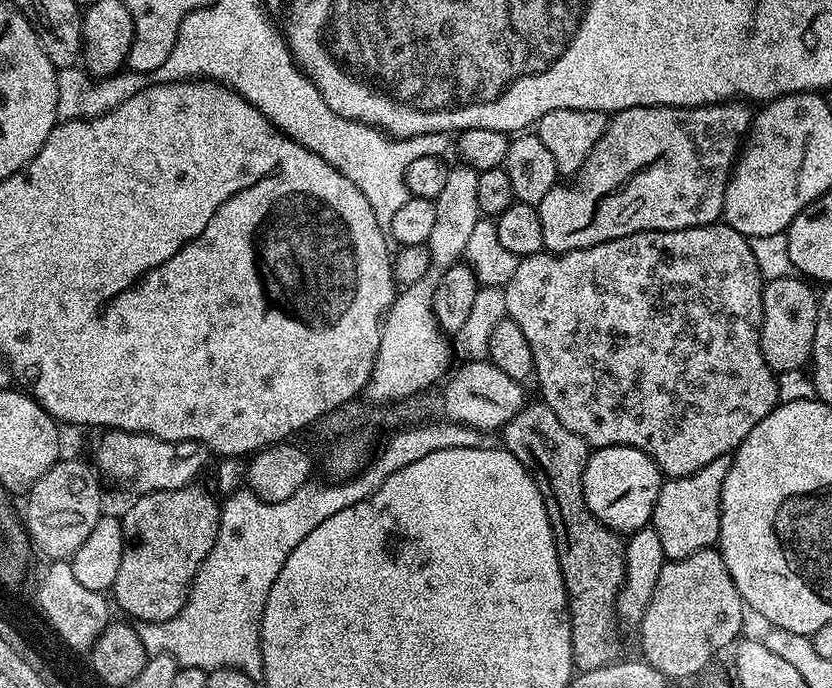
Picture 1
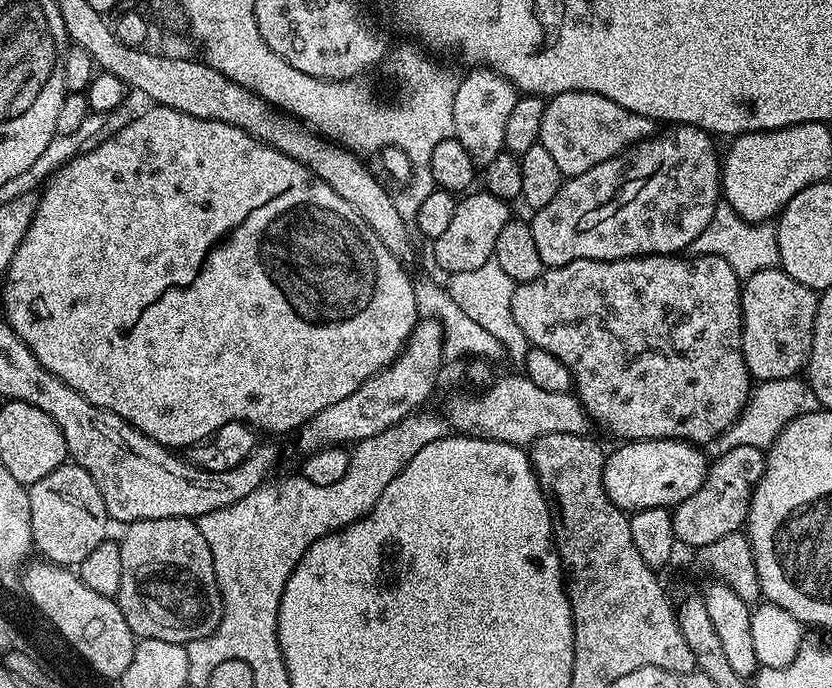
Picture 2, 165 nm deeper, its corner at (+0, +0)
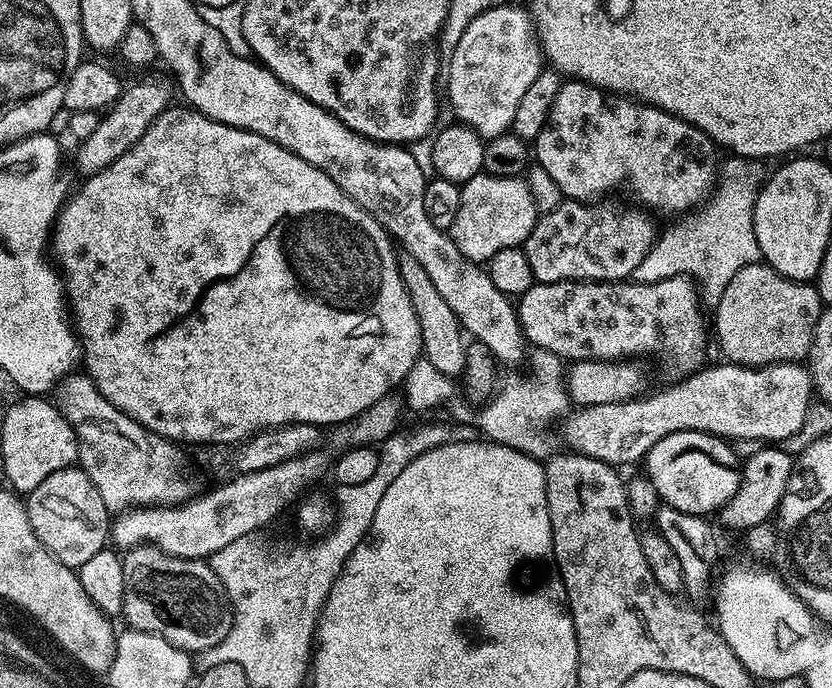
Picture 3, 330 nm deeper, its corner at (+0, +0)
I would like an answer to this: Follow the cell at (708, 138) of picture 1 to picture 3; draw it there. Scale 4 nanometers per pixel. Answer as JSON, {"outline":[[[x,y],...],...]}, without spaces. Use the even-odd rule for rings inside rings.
{"outline":[[[565,199],[564,203],[537,219],[534,230],[530,230],[522,245],[535,283],[563,280],[624,282],[631,277],[638,262],[642,262],[652,247],[654,231],[632,212],[615,216],[612,212],[595,212],[592,208],[595,207]]]}

